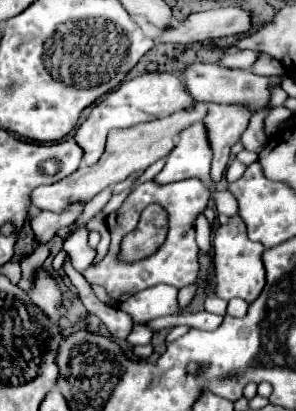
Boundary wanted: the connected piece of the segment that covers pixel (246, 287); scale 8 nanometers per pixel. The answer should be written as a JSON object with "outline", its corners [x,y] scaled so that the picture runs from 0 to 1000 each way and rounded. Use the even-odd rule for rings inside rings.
{"outline":[[[784,528],[770,547],[743,547],[723,557],[723,679],[736,689],[730,718],[777,732],[784,723],[811,723],[831,737],[851,737],[892,703],[899,659],[885,645],[892,596],[872,596],[831,577],[831,552],[811,528]]]}

